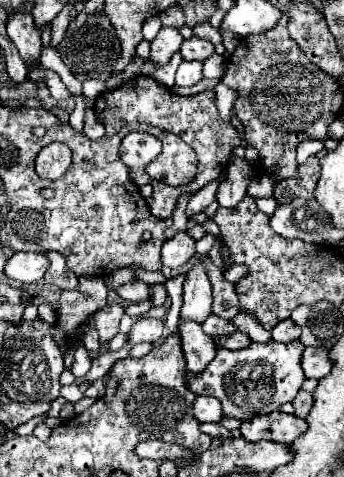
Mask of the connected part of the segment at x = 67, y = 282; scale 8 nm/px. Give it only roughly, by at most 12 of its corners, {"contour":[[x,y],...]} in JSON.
{"contour":[[47,252],[51,266],[45,282],[63,290],[77,288],[71,274],[59,252]]}

